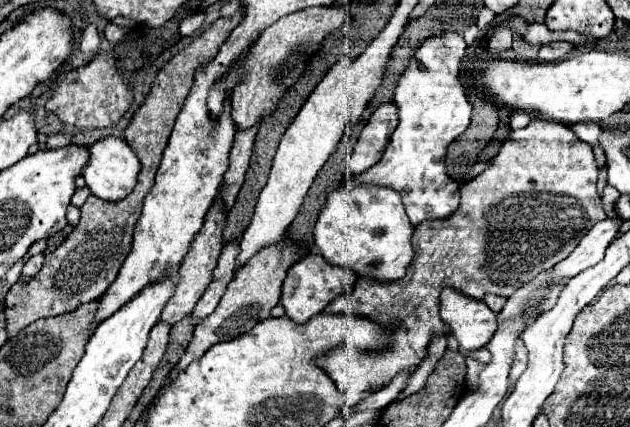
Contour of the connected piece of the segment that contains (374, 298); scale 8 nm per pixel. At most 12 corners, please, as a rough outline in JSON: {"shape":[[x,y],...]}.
{"shape":[[532,119],[414,229],[396,283],[322,313],[392,333],[318,357],[342,393],[416,369],[440,293],[510,297],[606,217],[592,147]]}

